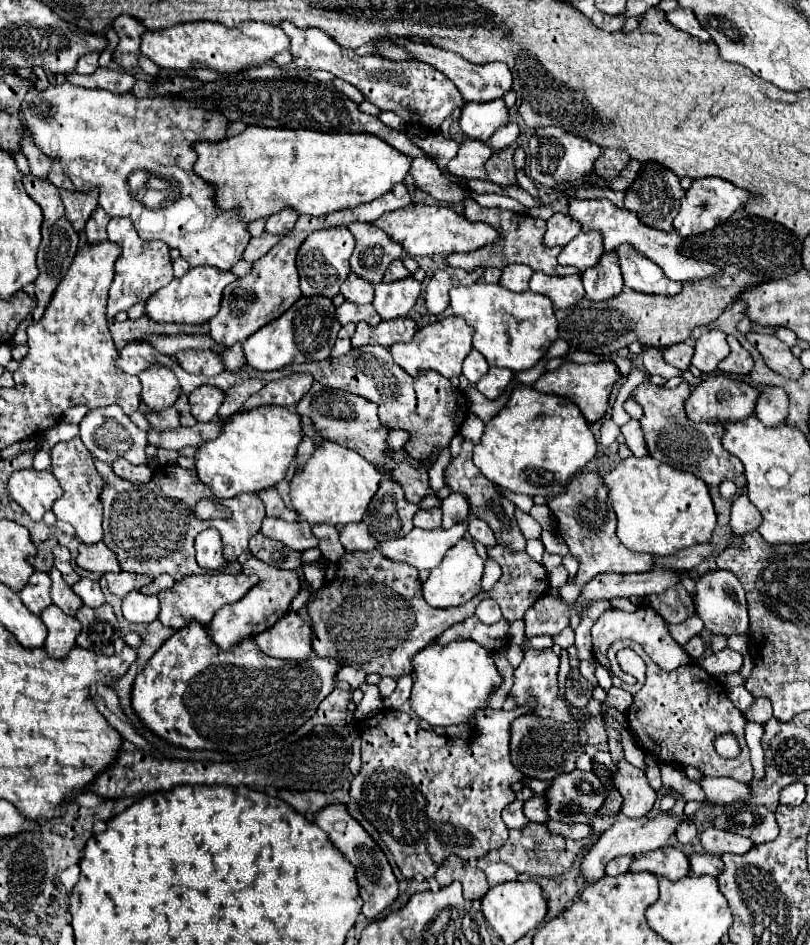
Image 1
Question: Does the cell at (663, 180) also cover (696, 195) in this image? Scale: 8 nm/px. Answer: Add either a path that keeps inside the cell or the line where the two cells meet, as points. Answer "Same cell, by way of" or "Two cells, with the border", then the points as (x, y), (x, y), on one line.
Two cells, with the border (674, 229), (673, 220), (675, 219), (675, 216), (677, 216), (677, 214), (679, 213), (681, 200), (683, 199), (683, 196), (685, 196), (686, 192)

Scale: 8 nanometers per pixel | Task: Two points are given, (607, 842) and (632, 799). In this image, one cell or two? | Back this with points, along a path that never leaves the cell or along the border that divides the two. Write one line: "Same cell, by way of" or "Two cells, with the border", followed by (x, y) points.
Two cells, with the border (620, 813), (624, 814), (627, 818), (637, 819), (647, 817)

